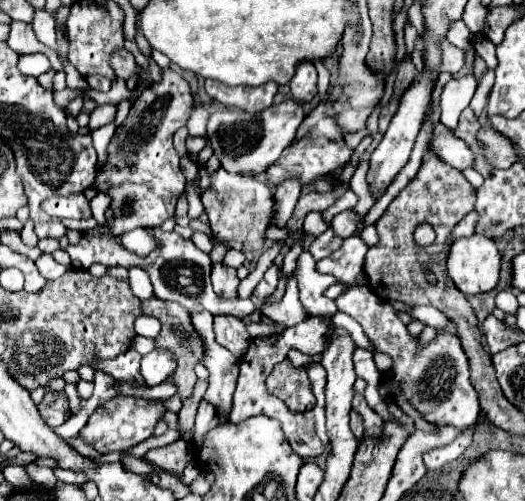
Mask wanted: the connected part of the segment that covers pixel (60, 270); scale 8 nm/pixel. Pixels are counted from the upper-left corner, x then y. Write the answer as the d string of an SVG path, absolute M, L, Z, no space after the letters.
M42 253L42 255L36 259L36 267L38 267L38 271L40 271L48 281L54 281L54 279L58 279L58 277L66 275L68 271L74 271L74 267L72 267L72 265L56 263L56 261L54 261L54 257L52 257L52 255L48 255L48 253Z

